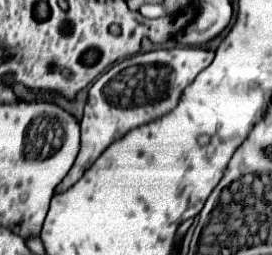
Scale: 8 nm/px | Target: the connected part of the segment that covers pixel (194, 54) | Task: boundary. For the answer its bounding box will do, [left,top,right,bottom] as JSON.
[56,47,214,191]

